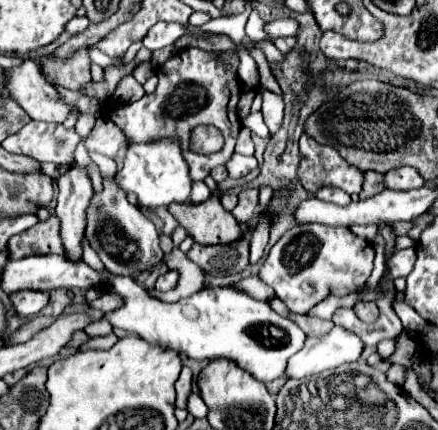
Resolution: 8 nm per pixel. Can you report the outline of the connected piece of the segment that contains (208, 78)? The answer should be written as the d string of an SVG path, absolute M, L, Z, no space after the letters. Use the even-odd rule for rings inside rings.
M184 48L178 50L170 60L166 60L158 68L158 88L154 94L142 96L136 104L128 104L128 108L120 108L120 112L108 114L112 122L124 130L130 144L140 144L144 140L158 140L160 136L176 136L176 122L180 122L180 138L186 148L188 136L198 124L216 126L224 134L222 150L206 156L186 150L192 180L204 180L214 166L226 164L226 160L234 152L236 136L242 126L236 108L240 94L242 90L238 74L234 70L226 70L218 54L210 54L200 48Z

